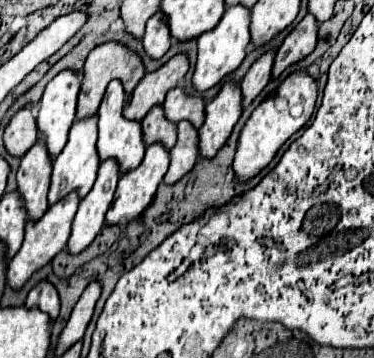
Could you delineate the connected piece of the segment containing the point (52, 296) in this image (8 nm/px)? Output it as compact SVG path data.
M43 281L37 287L33 287L33 291L29 293L29 297L25 301L25 307L27 309L37 307L43 313L47 313L51 317L51 321L55 321L59 315L59 295L51 283Z

